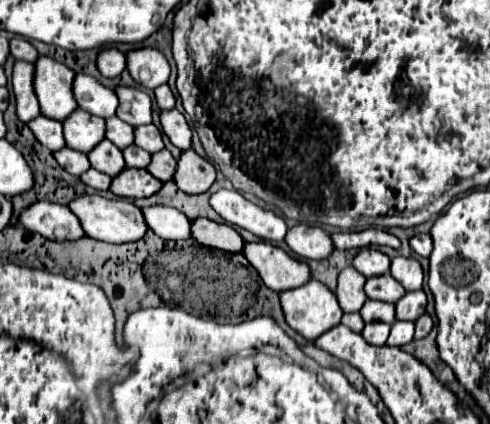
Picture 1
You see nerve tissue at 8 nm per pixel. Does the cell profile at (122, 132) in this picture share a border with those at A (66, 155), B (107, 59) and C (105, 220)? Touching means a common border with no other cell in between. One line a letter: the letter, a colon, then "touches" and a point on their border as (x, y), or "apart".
A: apart
B: apart
C: apart

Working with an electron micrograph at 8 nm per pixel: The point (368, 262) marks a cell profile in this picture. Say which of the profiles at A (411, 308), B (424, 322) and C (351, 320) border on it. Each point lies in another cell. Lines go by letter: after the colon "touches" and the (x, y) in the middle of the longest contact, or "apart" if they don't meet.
A: apart
B: apart
C: apart

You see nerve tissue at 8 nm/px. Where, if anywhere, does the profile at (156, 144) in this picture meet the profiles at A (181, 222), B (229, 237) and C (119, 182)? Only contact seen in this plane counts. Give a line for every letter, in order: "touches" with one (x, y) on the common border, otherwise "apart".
A: apart
B: apart
C: apart

